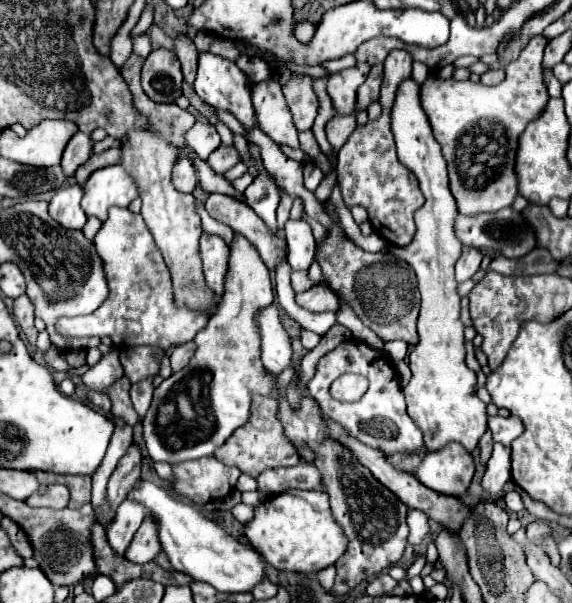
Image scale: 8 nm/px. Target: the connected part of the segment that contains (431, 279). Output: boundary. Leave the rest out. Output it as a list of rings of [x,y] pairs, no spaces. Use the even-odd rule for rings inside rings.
[[[414,80],[404,82],[396,94],[392,110],[392,132],[396,138],[400,162],[414,172],[426,204],[416,212],[416,234],[408,246],[390,246],[388,251],[406,260],[418,278],[422,308],[418,318],[420,342],[410,352],[412,378],[402,388],[408,414],[424,434],[428,450],[438,450],[448,442],[460,442],[472,452],[480,436],[488,430],[486,404],[476,394],[476,374],[466,366],[464,356],[464,326],[460,322],[460,294],[454,280],[454,266],[462,254],[462,242],[456,236],[456,202],[448,188],[448,172],[442,148],[436,142],[428,116],[420,104],[420,86]]]

